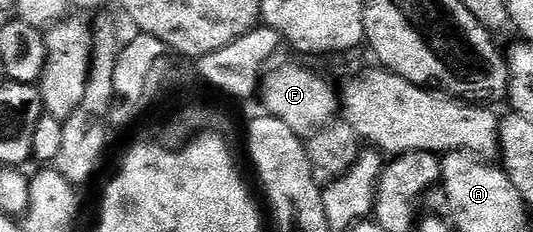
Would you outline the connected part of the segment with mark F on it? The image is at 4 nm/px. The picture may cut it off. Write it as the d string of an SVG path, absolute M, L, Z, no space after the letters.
M280 66L277 70L269 69L261 81L258 102L264 105L263 113L267 117L282 120L282 124L286 124L290 132L301 136L311 136L317 130L324 129L338 114L337 89L335 92L328 86L326 79L319 78L314 71L306 70L302 66Z

